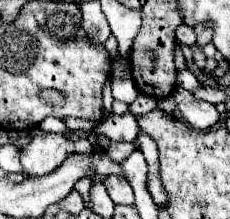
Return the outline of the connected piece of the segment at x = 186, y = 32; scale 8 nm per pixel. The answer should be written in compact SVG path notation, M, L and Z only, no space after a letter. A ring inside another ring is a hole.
M178 25L176 27L176 39L180 41L180 43L184 43L184 45L194 45L194 41L196 41L196 33L194 33L194 29L192 27L188 27L188 25Z

